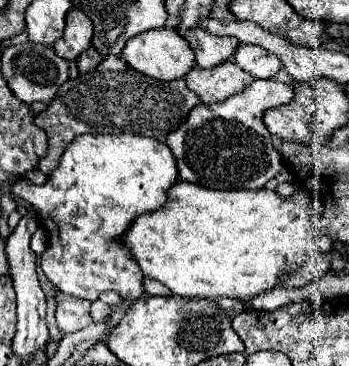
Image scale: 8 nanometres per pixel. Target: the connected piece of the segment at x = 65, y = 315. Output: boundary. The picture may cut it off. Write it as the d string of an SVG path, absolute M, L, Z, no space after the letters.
M56 291L56 323L64 335L82 331L92 323L90 301Z

